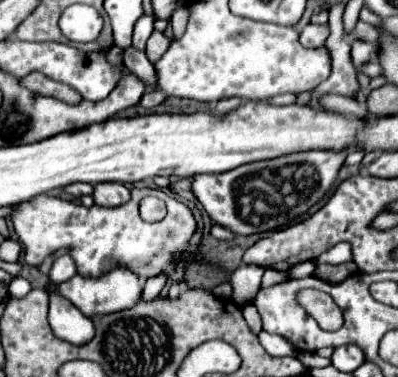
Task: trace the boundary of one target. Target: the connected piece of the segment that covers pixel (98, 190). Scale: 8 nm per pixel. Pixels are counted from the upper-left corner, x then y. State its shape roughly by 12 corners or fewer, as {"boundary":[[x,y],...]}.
{"boundary":[[120,182],[94,186],[92,198],[98,206],[120,206],[130,190]]}

